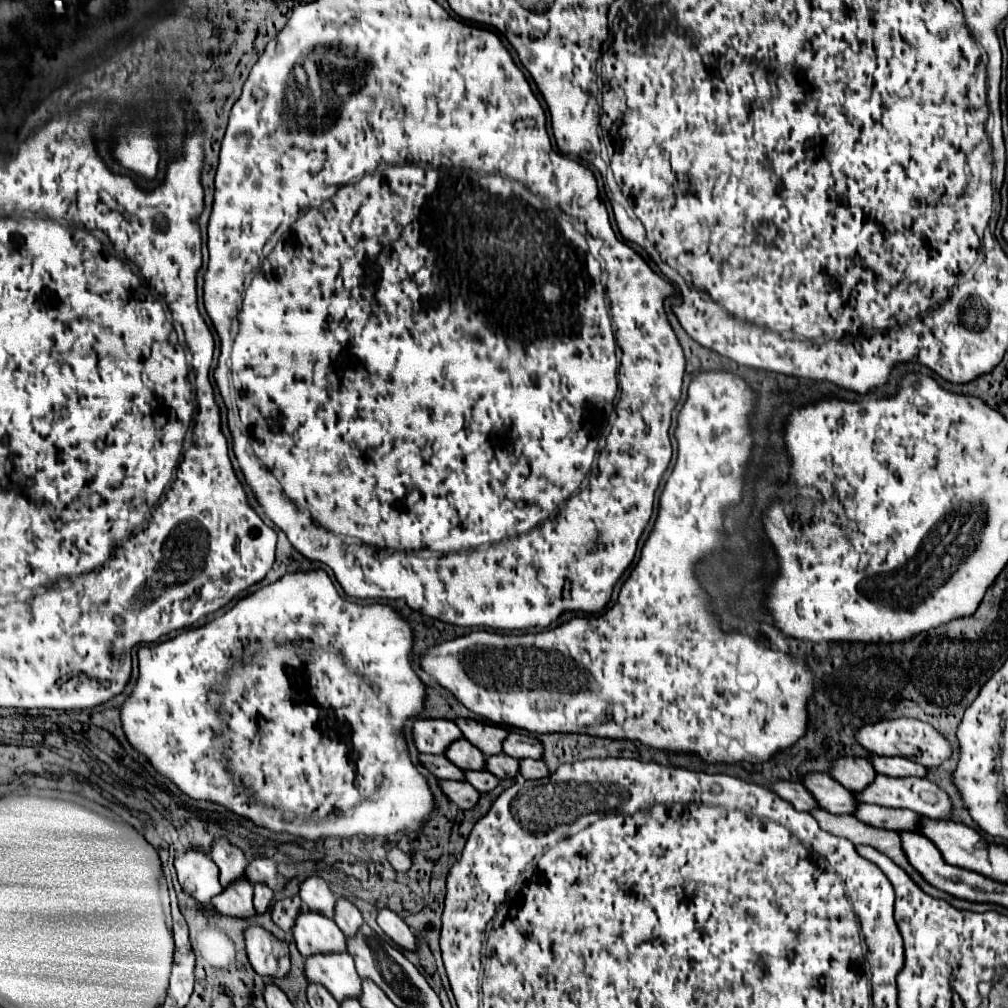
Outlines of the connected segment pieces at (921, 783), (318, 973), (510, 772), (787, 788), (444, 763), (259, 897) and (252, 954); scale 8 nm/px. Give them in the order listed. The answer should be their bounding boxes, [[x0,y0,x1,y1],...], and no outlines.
[[857,775,951,819],[305,953,361,1003],[487,753,519,779],[769,781,819,811],[419,753,465,781],[253,883,273,913],[245,927,289,979]]

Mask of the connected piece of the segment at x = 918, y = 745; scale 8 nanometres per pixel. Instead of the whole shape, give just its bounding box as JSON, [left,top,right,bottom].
[857,719,951,767]

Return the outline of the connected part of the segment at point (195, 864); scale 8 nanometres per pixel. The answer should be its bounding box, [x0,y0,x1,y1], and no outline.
[175,851,223,905]

